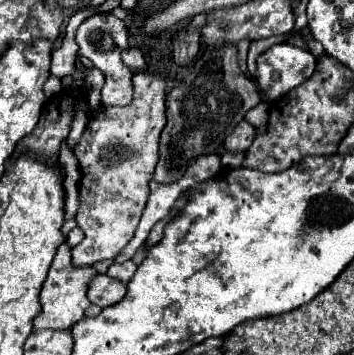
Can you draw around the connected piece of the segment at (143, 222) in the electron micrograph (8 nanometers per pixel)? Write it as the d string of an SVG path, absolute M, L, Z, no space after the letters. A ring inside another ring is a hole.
M150 181L150 197L148 197L148 205L144 209L144 215L140 219L140 225L136 229L136 235L132 239L132 243L128 243L126 251L120 255L118 261L126 261L126 259L132 259L136 249L140 245L144 245L150 229L160 221L164 219L166 215L170 215L170 207L174 205L174 201L178 199L182 191L174 191L174 185L164 185L164 183L158 183L158 181Z

